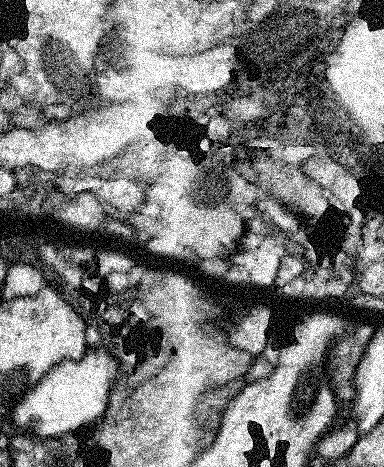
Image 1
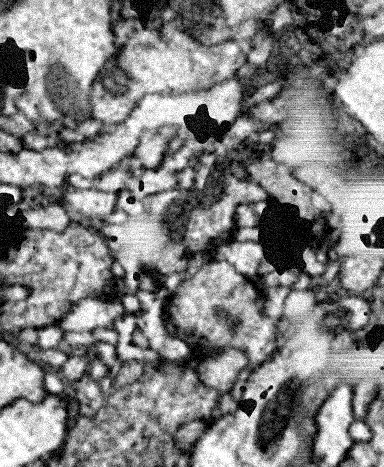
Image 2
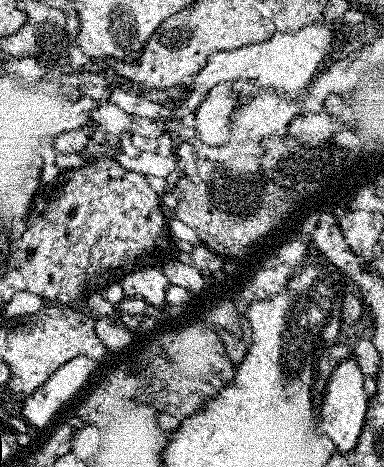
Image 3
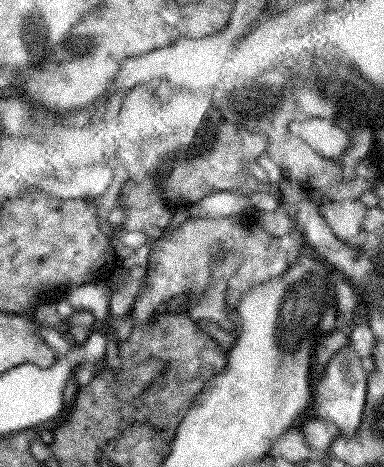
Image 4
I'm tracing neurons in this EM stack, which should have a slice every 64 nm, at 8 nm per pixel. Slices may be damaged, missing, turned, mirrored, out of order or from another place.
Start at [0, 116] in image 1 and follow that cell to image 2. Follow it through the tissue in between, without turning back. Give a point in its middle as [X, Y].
[5, 144]

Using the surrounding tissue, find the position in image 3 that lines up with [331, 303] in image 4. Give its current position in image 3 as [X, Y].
[336, 314]

